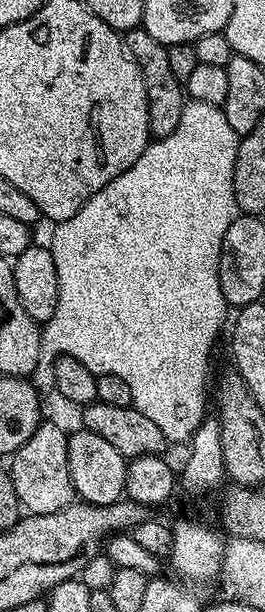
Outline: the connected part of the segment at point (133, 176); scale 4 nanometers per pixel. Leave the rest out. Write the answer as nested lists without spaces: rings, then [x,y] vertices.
[[[192,100],[186,101],[183,116],[175,132],[171,132],[171,136],[150,141],[139,156],[139,160],[135,160],[135,164],[131,164],[127,172],[103,184],[103,188],[99,188],[99,192],[95,192],[95,196],[91,196],[91,200],[87,200],[87,204],[83,204],[83,208],[75,212],[75,216],[58,222],[52,227],[51,249],[55,256],[55,268],[59,272],[59,304],[55,304],[55,316],[51,316],[51,320],[43,326],[41,359],[37,369],[31,375],[32,381],[38,387],[52,387],[53,363],[61,355],[66,354],[87,364],[92,374],[110,374],[127,380],[127,385],[131,388],[132,406],[139,412],[143,412],[143,416],[147,416],[163,431],[166,443],[188,443],[199,428],[199,424],[207,416],[205,381],[209,378],[209,356],[213,352],[213,345],[217,342],[217,333],[225,322],[225,310],[227,311],[223,288],[219,288],[219,252],[223,244],[223,236],[227,236],[227,228],[231,228],[231,224],[239,216],[233,187],[238,141],[239,136],[235,128],[227,124],[227,116],[222,107],[215,104],[199,104]]]

